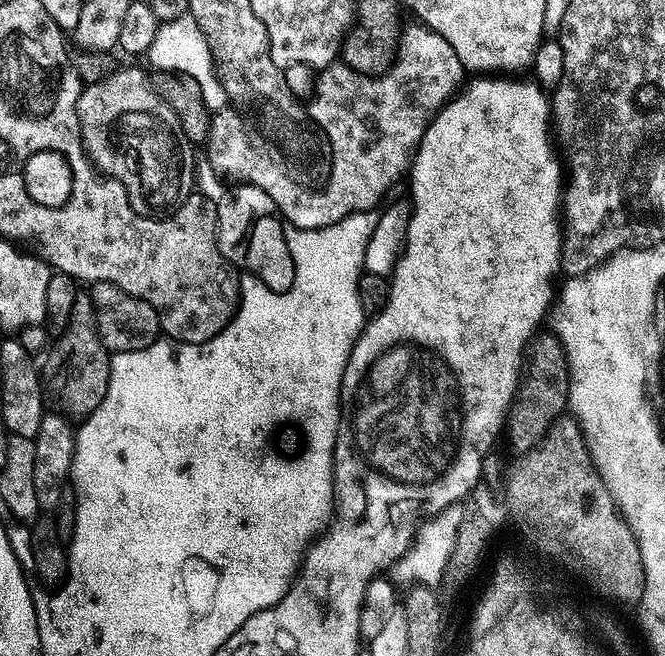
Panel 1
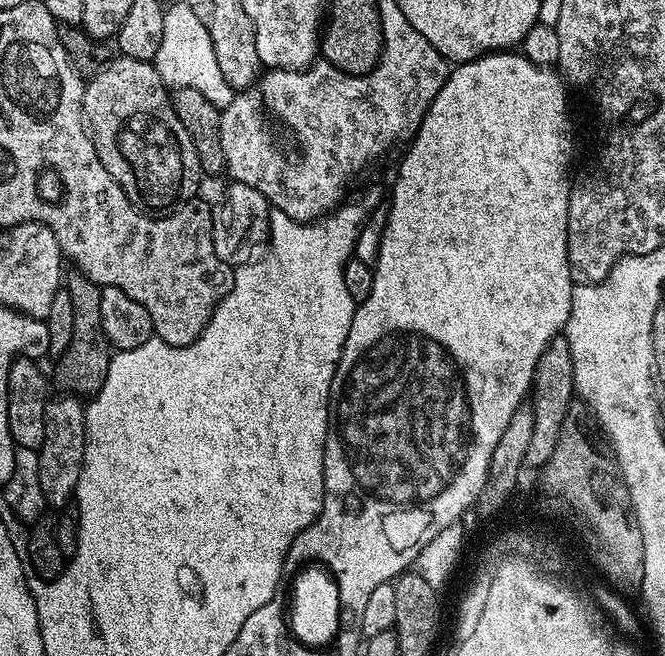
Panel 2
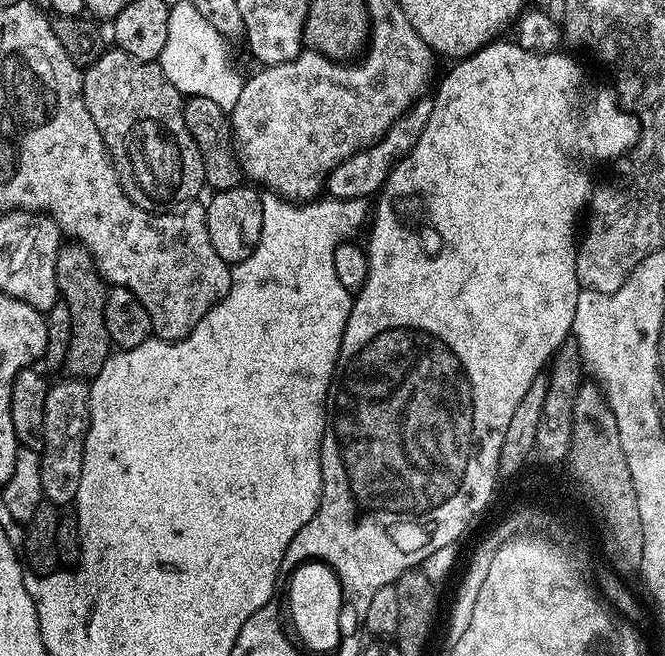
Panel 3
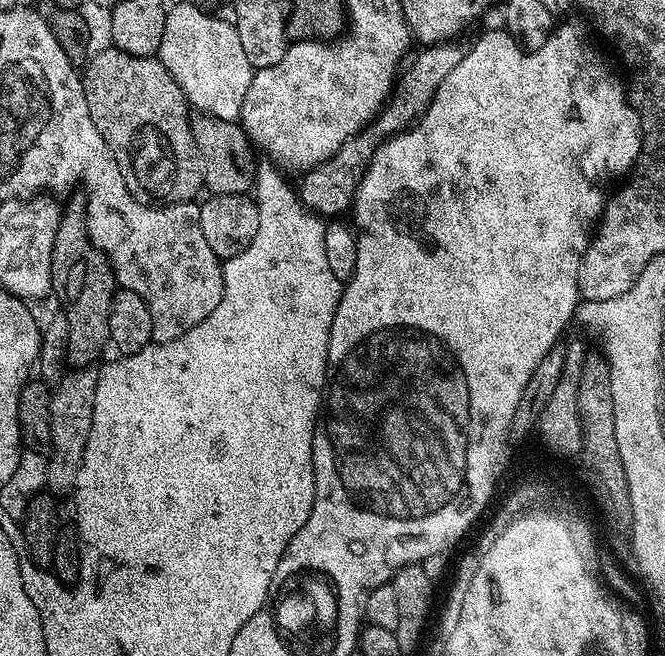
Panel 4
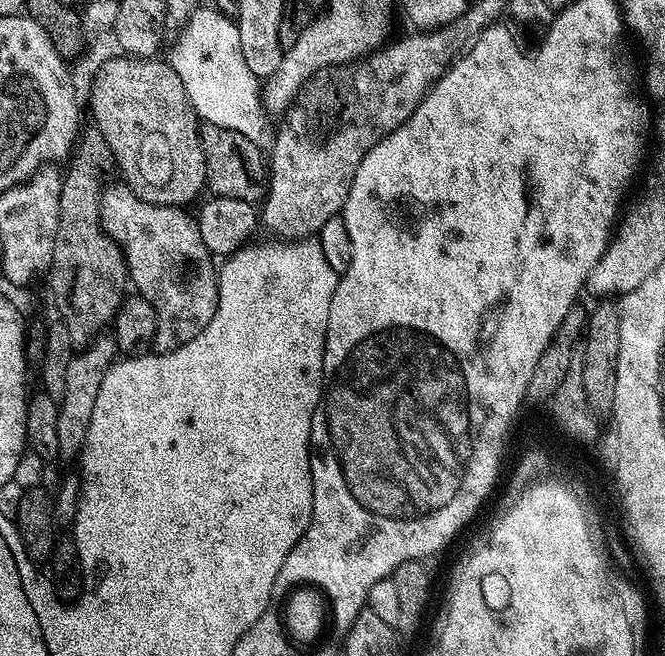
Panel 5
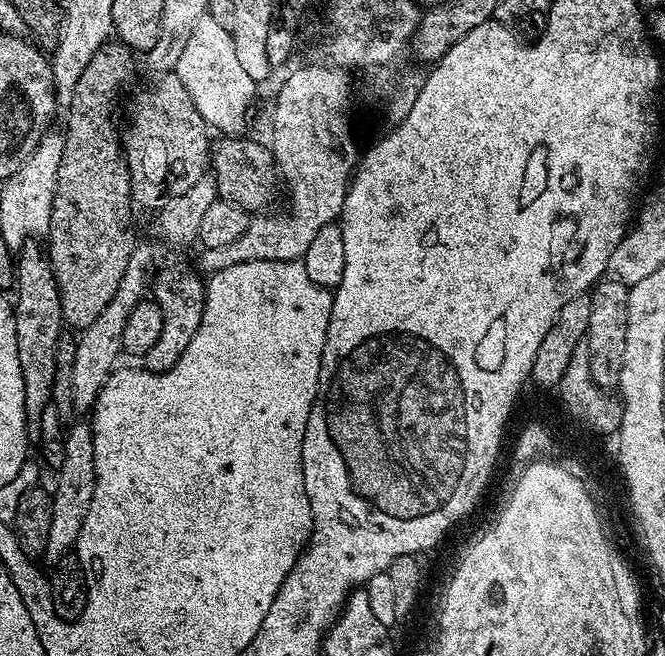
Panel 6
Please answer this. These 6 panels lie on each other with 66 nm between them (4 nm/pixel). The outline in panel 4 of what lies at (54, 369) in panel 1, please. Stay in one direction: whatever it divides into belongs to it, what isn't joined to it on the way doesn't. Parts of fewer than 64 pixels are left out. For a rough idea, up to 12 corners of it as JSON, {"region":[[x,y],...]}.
{"region":[[86,200],[63,205],[52,292],[69,320],[68,364],[109,343],[116,275],[88,233]]}

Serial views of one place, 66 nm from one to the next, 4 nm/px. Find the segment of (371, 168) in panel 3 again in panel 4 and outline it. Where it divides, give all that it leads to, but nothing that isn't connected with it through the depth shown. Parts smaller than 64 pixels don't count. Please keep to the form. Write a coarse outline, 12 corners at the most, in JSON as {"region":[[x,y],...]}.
{"region":[[432,42],[407,61],[380,115],[325,164],[298,200],[347,213],[385,140],[411,128],[465,49]]}

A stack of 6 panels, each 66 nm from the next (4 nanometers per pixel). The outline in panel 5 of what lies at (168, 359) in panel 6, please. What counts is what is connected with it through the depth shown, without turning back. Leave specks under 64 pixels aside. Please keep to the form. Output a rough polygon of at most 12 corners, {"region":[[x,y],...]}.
{"region":[[100,193],[104,232],[154,306],[156,352],[214,318],[217,265],[183,207]]}

